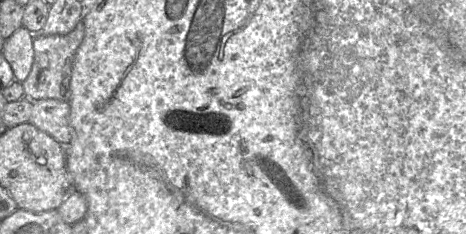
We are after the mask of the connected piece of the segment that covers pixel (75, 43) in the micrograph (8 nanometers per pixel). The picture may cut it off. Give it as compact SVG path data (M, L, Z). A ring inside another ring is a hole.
M82 19L74 30L66 35L34 34L34 60L27 78L22 82L24 97L31 100L56 99L68 102L73 61L84 34L85 27Z

